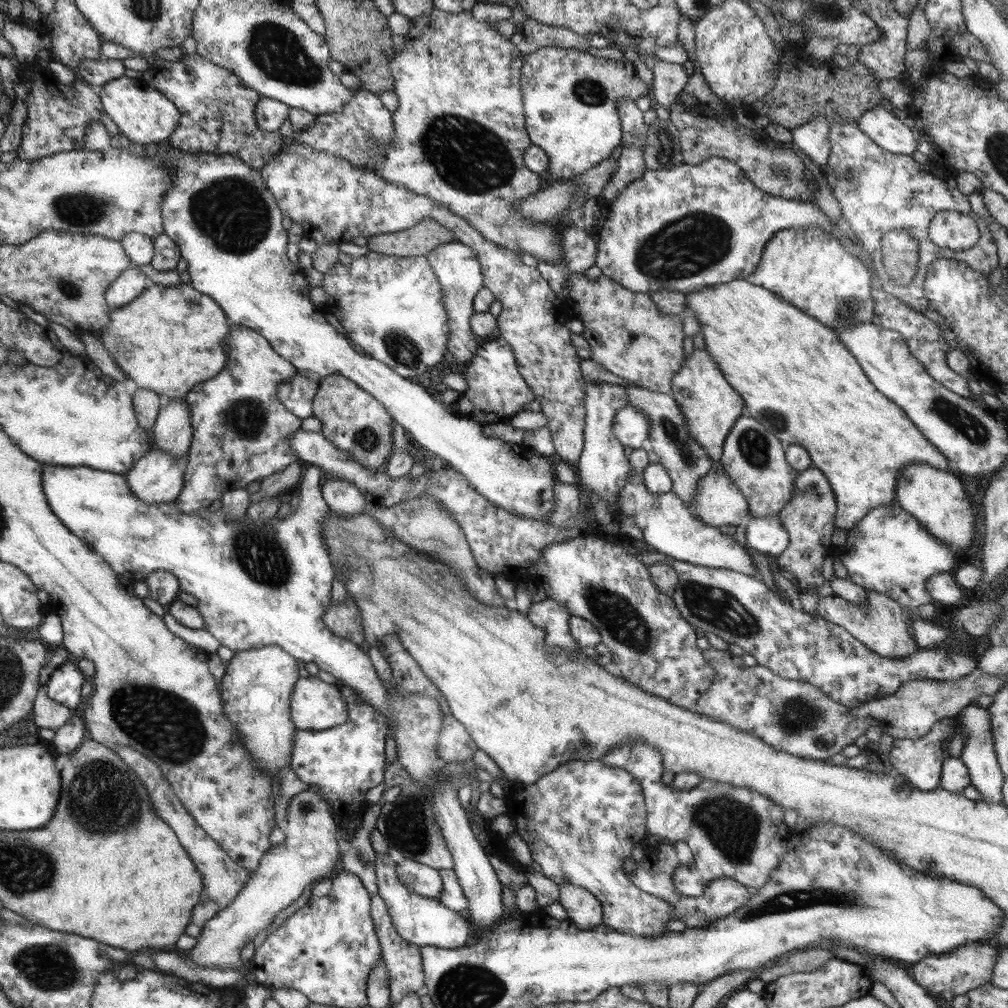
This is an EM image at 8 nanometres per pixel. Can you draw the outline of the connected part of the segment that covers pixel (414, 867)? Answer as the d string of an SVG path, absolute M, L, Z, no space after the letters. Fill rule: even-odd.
M406 859L398 868L399 878L412 892L420 896L438 899L443 887L439 870L426 864Z

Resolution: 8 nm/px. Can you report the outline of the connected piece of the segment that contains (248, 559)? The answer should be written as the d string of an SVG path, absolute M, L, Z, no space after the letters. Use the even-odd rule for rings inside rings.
M43 465L42 469L44 496L47 496L52 512L72 533L108 560L117 573L132 576L135 581L146 580L154 571L165 570L174 573L179 578L182 590L199 600L196 608L204 619L205 629L211 632L222 646L227 646L235 652L279 646L298 660L304 660L306 663L314 662L320 669L335 676L344 684L343 686L355 689L360 698L372 705L381 715L387 716L388 720L395 720L396 726L392 726L392 732L398 762L400 766L406 768L408 780L422 783L432 798L432 812L436 815L445 843L453 856L452 871L456 874L464 896L468 899L467 919L482 930L488 930L502 920L502 914L505 914L505 907L502 904L503 884L496 876L480 837L469 820L469 810L463 809L460 804L458 788L438 779L438 767L441 762L436 752L438 746L436 742L443 719L438 701L425 694L399 692L393 679L393 693L387 696L388 689L382 685L382 679L376 674L368 654L364 653L358 644L336 636L323 620L327 608L332 605L331 592L334 590L337 573L322 533L323 522L327 514L332 514L332 511L329 510L327 501L323 499L320 467L310 465L306 473L302 474L294 512L288 513L284 519L277 520L274 517L270 521L262 522L249 522L245 518L232 520L221 510L210 512L208 507L201 508L196 513L184 514L177 510L175 501L146 504L131 493L126 475L90 467Z

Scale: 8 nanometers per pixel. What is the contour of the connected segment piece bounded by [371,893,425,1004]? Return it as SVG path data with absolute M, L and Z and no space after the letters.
M376 893L376 900L371 900L371 916L376 916L375 928L380 928L379 944L384 944L384 962L389 974L389 991L393 1004L400 1002L411 992L425 991L422 948L410 941L404 941L399 935L395 923L391 920L390 909L386 901Z

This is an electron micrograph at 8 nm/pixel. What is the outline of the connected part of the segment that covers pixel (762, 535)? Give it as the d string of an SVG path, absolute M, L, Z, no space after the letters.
M776 514L764 518L753 517L746 527L748 546L766 555L778 556L789 545L789 534Z

